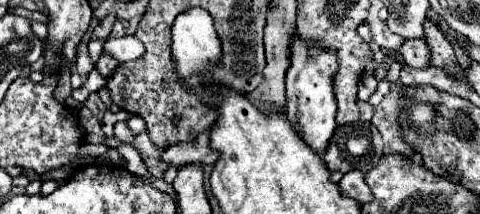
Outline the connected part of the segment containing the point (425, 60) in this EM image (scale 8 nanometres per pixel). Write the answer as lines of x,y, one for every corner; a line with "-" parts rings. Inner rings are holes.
410,38
410,40
402,40
400,46
400,56
404,58
404,62
412,68
426,68
430,66
430,50
426,46
426,42
422,38

